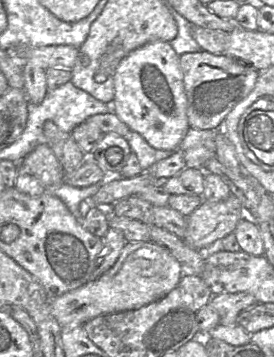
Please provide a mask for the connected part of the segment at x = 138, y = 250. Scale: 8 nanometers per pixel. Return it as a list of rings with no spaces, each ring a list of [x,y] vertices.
[[[153,241],[127,242],[116,263],[99,278],[49,300],[51,313],[62,327],[83,325],[100,315],[141,308],[179,286],[184,275],[180,262]]]

